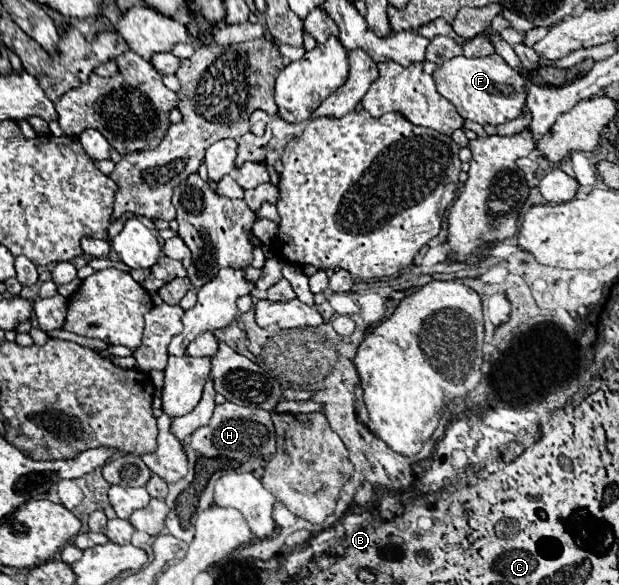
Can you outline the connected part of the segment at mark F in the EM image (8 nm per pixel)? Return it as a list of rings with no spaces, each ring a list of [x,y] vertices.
[[[491,54],[491,56],[485,56],[485,58],[457,56],[457,58],[443,62],[435,70],[433,78],[435,78],[435,84],[437,84],[437,92],[441,96],[445,96],[457,108],[457,112],[463,118],[479,122],[481,126],[485,126],[485,124],[499,126],[503,122],[509,122],[513,118],[523,116],[523,108],[527,104],[527,86],[529,84],[559,88],[559,86],[573,82],[575,78],[585,76],[593,68],[593,64],[595,62],[591,58],[585,58],[583,62],[575,64],[573,68],[537,66],[533,70],[527,70],[527,68],[513,70],[499,54]]]

